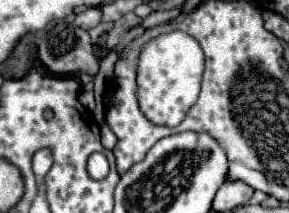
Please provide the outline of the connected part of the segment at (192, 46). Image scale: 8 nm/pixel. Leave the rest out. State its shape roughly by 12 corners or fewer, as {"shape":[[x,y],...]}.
{"shape":[[183,31],[151,39],[137,69],[139,107],[179,125],[199,97],[203,51]]}

